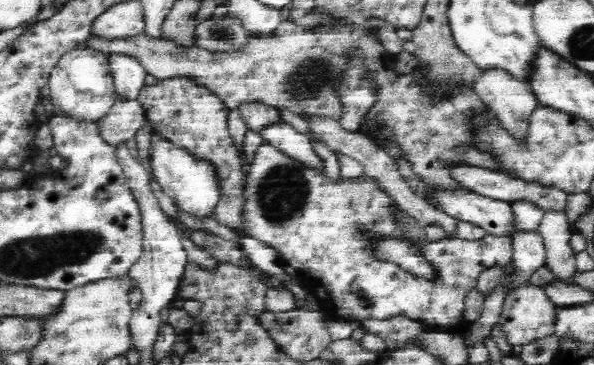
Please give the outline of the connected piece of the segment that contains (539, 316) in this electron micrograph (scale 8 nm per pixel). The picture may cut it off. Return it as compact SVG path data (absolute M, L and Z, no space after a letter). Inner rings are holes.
M525 284L513 288L505 297L500 318L501 330L507 337L509 345L523 347L539 338L554 335L555 308L555 304L541 287Z

